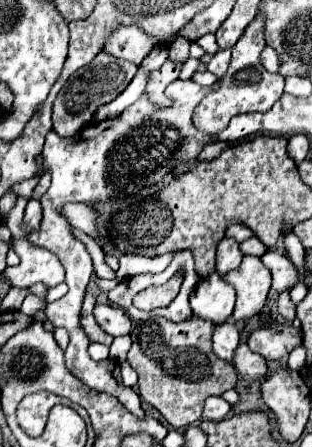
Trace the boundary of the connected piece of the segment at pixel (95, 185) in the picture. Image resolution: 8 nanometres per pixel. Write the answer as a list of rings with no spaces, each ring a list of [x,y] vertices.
[[[173,81],[165,91],[165,95],[171,99],[171,105],[165,109],[153,111],[147,93],[143,93],[129,109],[125,109],[115,119],[91,123],[73,137],[59,137],[55,131],[49,131],[45,139],[43,173],[51,173],[51,187],[41,197],[41,229],[33,231],[29,235],[29,241],[35,247],[47,249],[57,255],[57,259],[65,267],[65,283],[69,285],[69,291],[63,299],[55,301],[55,305],[45,307],[45,315],[55,327],[63,327],[69,333],[69,345],[65,349],[67,369],[75,377],[79,377],[87,387],[115,395],[125,405],[125,409],[129,409],[135,417],[145,417],[141,409],[141,399],[137,393],[131,393],[131,389],[123,387],[119,377],[119,365],[110,358],[105,361],[93,361],[87,353],[91,341],[79,325],[79,311],[87,283],[93,275],[93,263],[85,245],[71,235],[71,225],[65,221],[65,217],[61,217],[61,207],[67,201],[107,201],[113,197],[135,193],[145,185],[163,185],[169,183],[185,167],[193,165],[197,161],[201,147],[209,143],[209,135],[195,129],[191,113],[199,99],[203,99],[203,95],[211,93],[215,87],[219,87],[219,81],[211,87],[201,87],[193,81]]]

